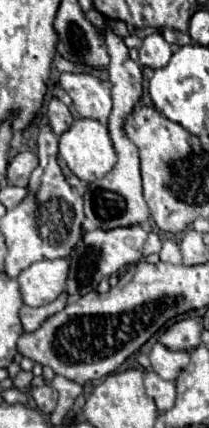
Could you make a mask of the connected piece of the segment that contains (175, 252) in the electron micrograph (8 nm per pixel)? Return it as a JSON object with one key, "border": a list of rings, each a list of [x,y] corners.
{"border":[[[163,241],[163,249],[161,249],[161,261],[163,263],[181,263],[181,251],[179,251],[179,245],[175,241]]]}

